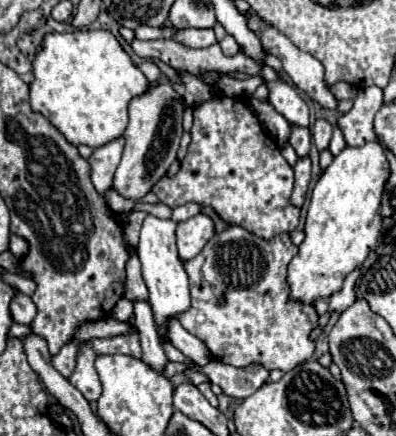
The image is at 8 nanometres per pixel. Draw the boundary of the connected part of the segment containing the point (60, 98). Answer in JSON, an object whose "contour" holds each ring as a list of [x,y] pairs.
{"contour":[[[73,31],[51,33],[43,41],[43,49],[33,61],[35,81],[31,83],[31,109],[45,115],[71,145],[101,147],[119,139],[127,127],[127,105],[131,99],[141,97],[149,89],[147,77],[133,65],[131,57],[123,51],[119,41],[109,31]]]}

